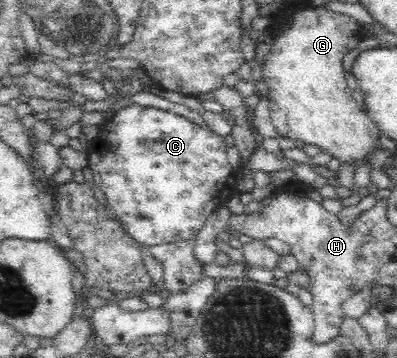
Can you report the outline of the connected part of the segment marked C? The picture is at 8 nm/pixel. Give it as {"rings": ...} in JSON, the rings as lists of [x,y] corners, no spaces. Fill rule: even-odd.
{"rings":[[[137,103],[129,104],[129,106],[117,110],[111,118],[107,118],[107,120],[104,120],[99,125],[98,136],[99,144],[91,144],[91,148],[89,148],[87,172],[90,178],[93,179],[91,181],[101,188],[101,192],[105,196],[105,202],[107,202],[108,212],[114,220],[117,220],[122,231],[139,246],[161,246],[171,242],[195,239],[195,236],[201,232],[202,228],[206,225],[207,218],[214,213],[217,206],[227,202],[237,193],[237,172],[233,170],[233,166],[229,163],[228,147],[225,144],[224,138],[213,133],[209,127],[199,126],[199,124],[195,124],[195,122],[191,122],[191,120],[179,114],[151,106],[141,106]]]}

